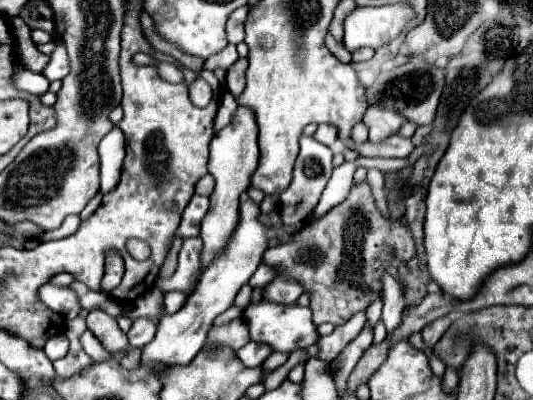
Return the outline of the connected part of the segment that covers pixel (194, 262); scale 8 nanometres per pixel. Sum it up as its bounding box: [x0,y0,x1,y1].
[155,237,201,293]

